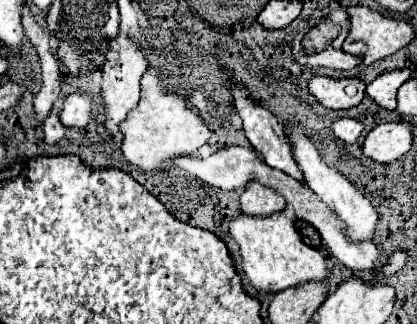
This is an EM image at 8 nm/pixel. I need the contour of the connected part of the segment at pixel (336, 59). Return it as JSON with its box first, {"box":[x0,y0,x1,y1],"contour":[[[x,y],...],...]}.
{"box":[293,29,361,71],"contour":[[[343,29],[343,33],[325,51],[319,51],[319,53],[305,53],[303,47],[301,47],[301,41],[297,39],[295,41],[295,47],[293,47],[295,59],[301,65],[309,65],[309,67],[329,67],[329,69],[343,69],[343,71],[345,69],[353,69],[361,61],[359,61],[359,57],[349,55],[349,53],[345,53],[341,49],[345,37],[347,37],[347,29]]]}

